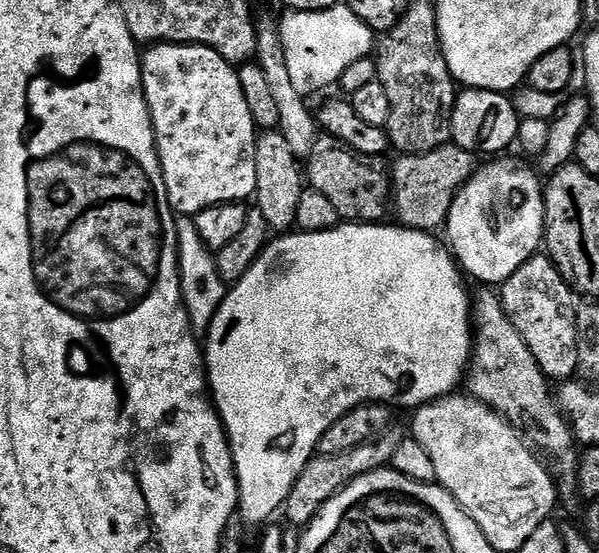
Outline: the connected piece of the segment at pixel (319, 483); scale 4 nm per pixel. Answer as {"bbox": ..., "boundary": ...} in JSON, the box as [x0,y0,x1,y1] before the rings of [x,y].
{"bbox":[285,430,405,526],"boundary":[[[388,430],[378,440],[369,442],[365,446],[357,446],[357,450],[345,450],[345,454],[312,456],[305,466],[305,470],[301,470],[301,478],[297,478],[297,482],[293,482],[293,490],[289,490],[289,498],[285,505],[287,520],[291,523],[288,525],[306,526],[310,524],[311,519],[321,510],[321,506],[325,506],[325,502],[329,502],[329,498],[336,496],[349,482],[353,482],[358,476],[369,474],[373,470],[388,467],[393,454],[397,454],[397,446],[401,446],[401,442],[405,439],[404,433],[395,431]]]}

